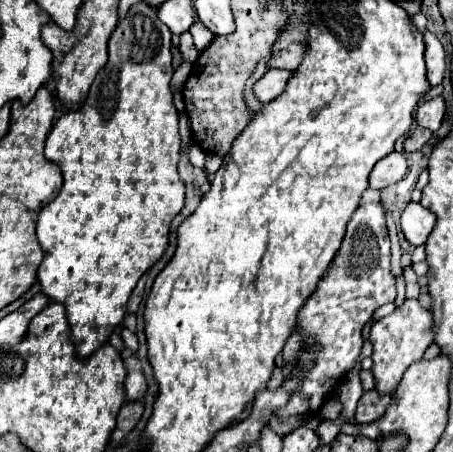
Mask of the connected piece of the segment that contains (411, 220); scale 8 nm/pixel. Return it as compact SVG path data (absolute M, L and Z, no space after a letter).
M410 202L400 216L400 228L404 232L404 238L412 246L424 244L434 228L434 224L436 224L436 216L416 202Z

